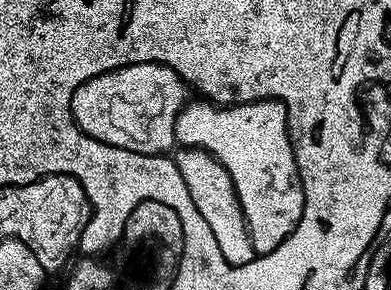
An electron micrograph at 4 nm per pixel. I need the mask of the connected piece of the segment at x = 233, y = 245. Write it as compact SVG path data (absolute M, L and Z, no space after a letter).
M199 148L177 149L174 161L178 172L182 172L186 189L190 191L190 200L194 200L194 208L198 208L198 212L202 212L202 220L210 224L210 232L214 240L218 240L218 252L224 259L231 266L241 266L257 257L256 249L248 238L248 224L244 221L244 210L240 207L236 189L230 180L230 172L222 168L213 154Z

